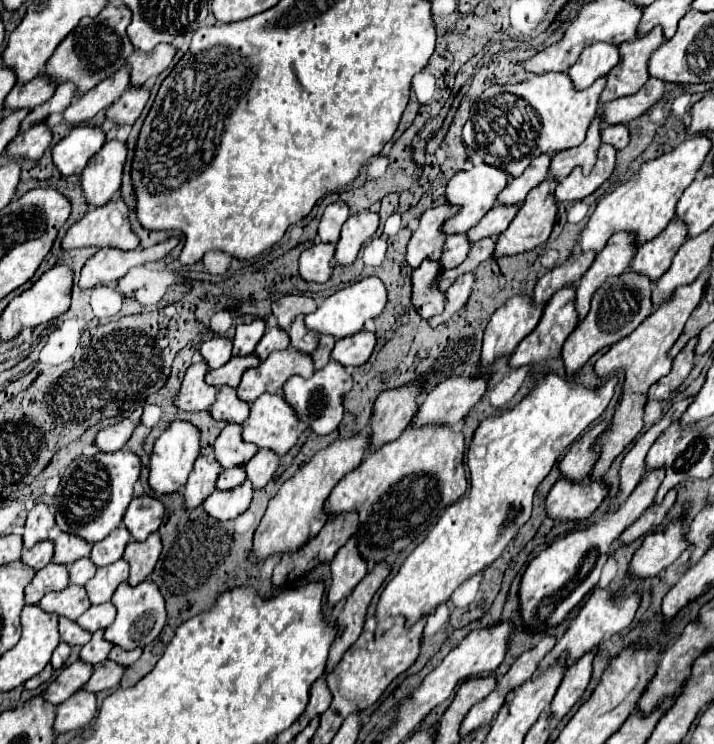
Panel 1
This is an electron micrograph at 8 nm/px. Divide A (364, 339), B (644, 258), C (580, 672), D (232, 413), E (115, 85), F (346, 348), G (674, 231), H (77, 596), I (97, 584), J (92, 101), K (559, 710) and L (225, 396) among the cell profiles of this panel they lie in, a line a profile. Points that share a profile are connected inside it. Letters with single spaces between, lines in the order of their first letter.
A F
B G
C K
D L
E J
H
I

